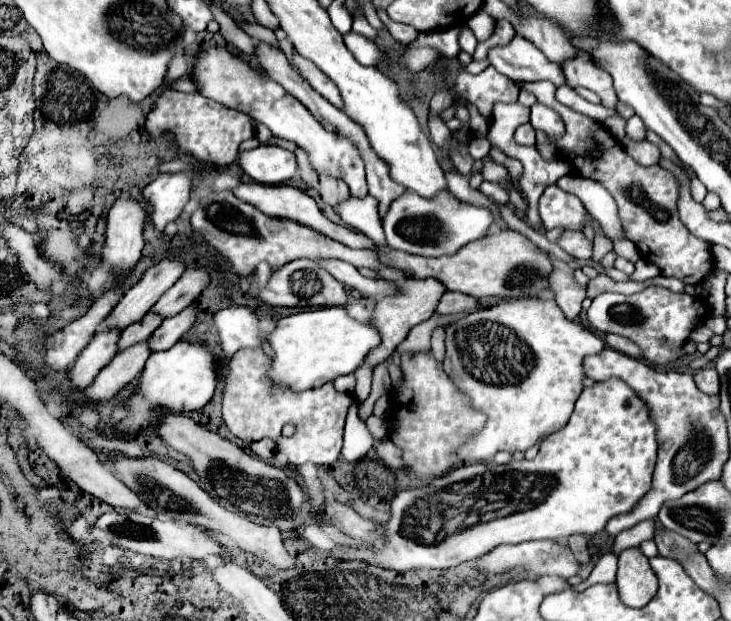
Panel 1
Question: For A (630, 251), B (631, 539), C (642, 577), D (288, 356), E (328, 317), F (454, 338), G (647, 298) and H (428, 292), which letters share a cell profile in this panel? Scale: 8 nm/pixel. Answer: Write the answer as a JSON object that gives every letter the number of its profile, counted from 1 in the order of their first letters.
{"A":1,"B":2,"C":3,"D":4,"E":4,"F":5,"G":6,"H":7}

